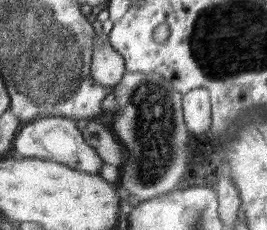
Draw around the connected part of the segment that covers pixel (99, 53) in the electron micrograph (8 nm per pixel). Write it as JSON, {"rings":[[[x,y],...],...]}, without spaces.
{"rings":[[[106,39],[104,45],[100,45],[100,47],[96,45],[95,58],[92,61],[92,77],[96,78],[96,82],[115,88],[123,80],[125,72],[124,57],[120,51],[112,47],[109,39]]]}

